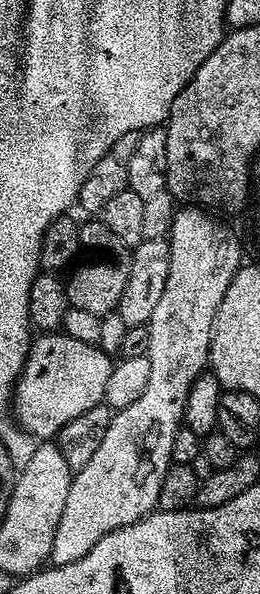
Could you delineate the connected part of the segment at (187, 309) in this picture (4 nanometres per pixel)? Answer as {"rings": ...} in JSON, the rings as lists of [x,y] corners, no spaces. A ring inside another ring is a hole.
{"rings":[[[192,205],[182,206],[175,213],[167,236],[170,249],[167,283],[163,297],[156,304],[148,322],[151,338],[147,354],[151,361],[151,374],[147,389],[139,396],[139,401],[114,414],[99,450],[92,455],[91,461],[87,461],[87,465],[83,465],[83,469],[75,472],[71,493],[67,493],[67,505],[63,505],[63,517],[59,517],[59,529],[55,529],[55,545],[51,545],[49,558],[52,566],[71,565],[71,561],[87,557],[87,553],[95,549],[95,541],[115,529],[138,523],[157,507],[163,477],[171,466],[171,441],[183,423],[187,393],[206,370],[217,310],[223,301],[223,293],[227,293],[227,285],[231,285],[237,268],[243,263],[240,241],[223,224],[213,219],[216,218],[210,212]]]}

